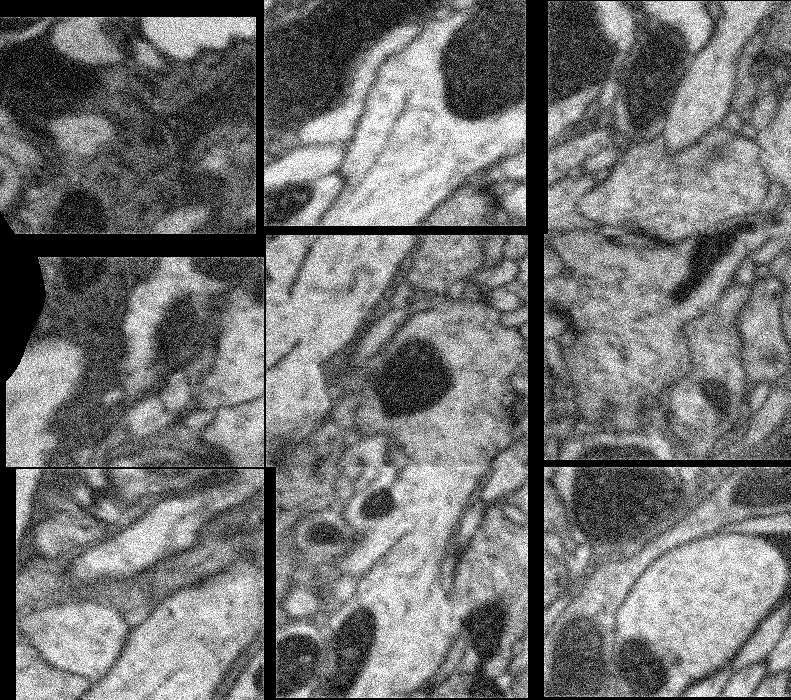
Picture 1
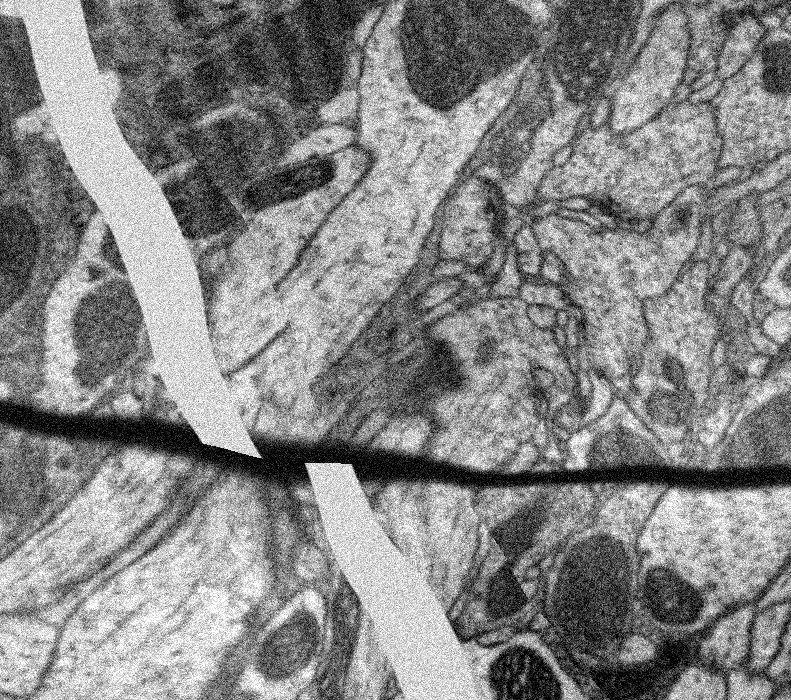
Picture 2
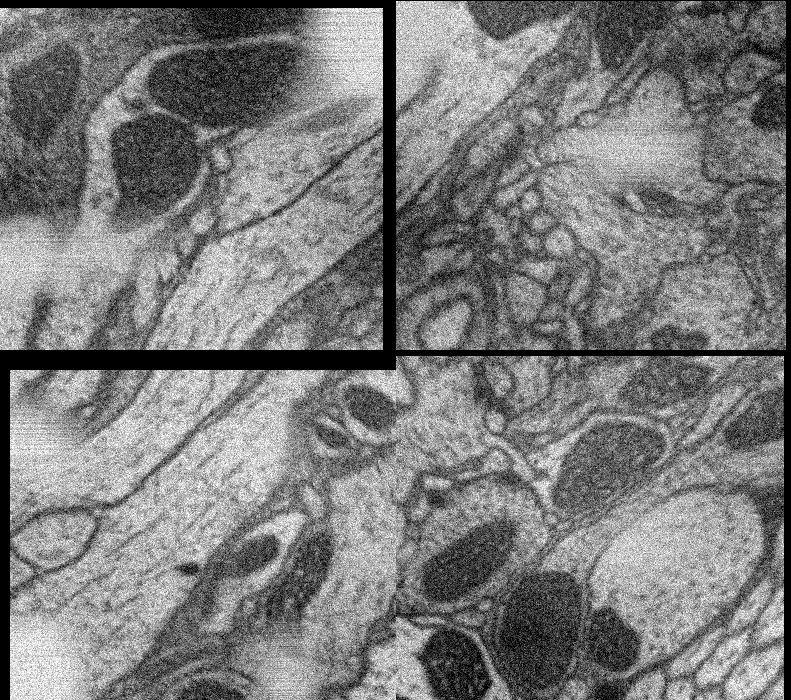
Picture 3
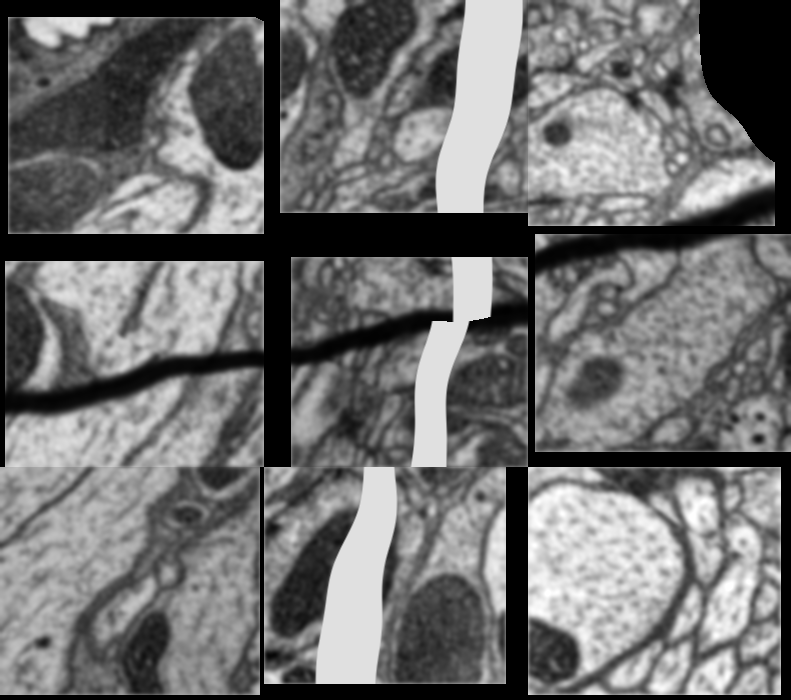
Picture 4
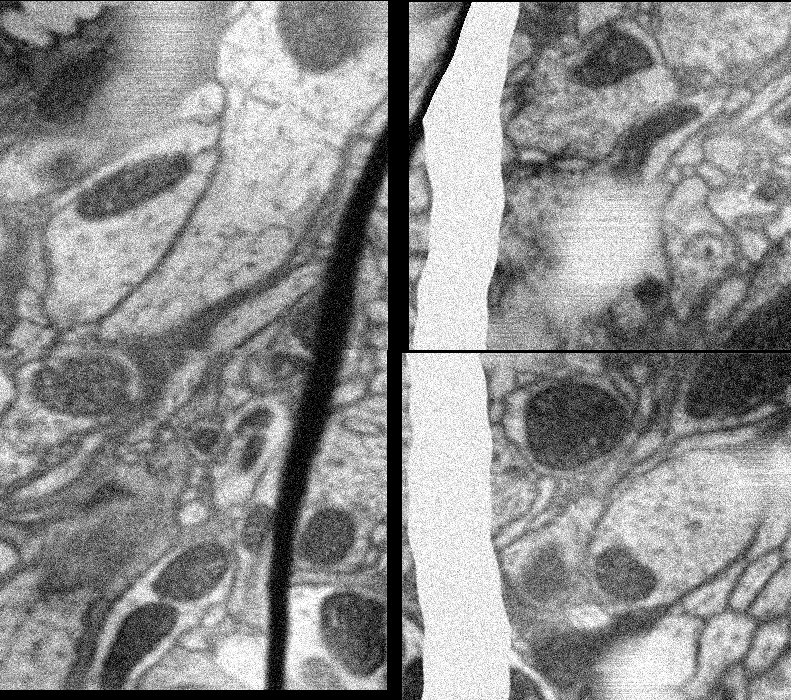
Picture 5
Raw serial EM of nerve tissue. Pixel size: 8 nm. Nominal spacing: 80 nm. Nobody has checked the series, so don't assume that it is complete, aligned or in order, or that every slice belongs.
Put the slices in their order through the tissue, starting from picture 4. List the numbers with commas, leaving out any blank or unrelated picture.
4, 3, 2, 1, 5

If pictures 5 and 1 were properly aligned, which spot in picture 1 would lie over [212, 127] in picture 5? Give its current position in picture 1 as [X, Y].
[329, 157]

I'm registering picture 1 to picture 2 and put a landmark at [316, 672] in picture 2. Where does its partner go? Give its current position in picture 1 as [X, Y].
[311, 693]

